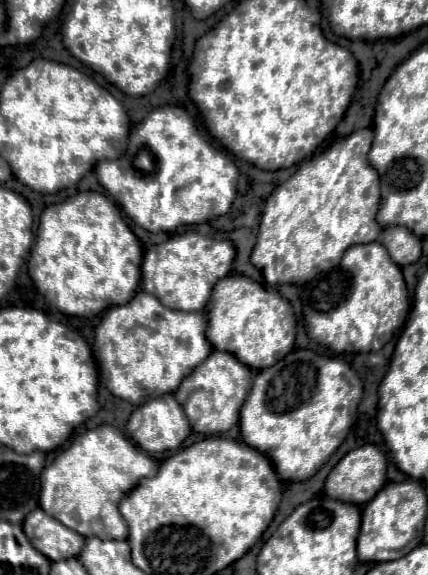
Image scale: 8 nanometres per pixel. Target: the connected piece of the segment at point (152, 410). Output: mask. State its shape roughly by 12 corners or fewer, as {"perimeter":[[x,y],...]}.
{"perimeter":[[172,393],[136,407],[128,433],[148,453],[180,447],[188,419]]}

